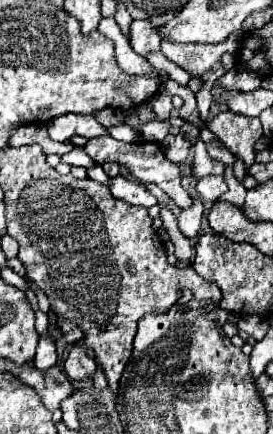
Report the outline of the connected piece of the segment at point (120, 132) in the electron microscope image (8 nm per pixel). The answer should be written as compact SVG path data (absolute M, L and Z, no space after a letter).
M124 124L124 126L114 126L110 128L110 136L116 138L116 140L122 140L122 142L136 142L136 136L134 136L134 130Z

